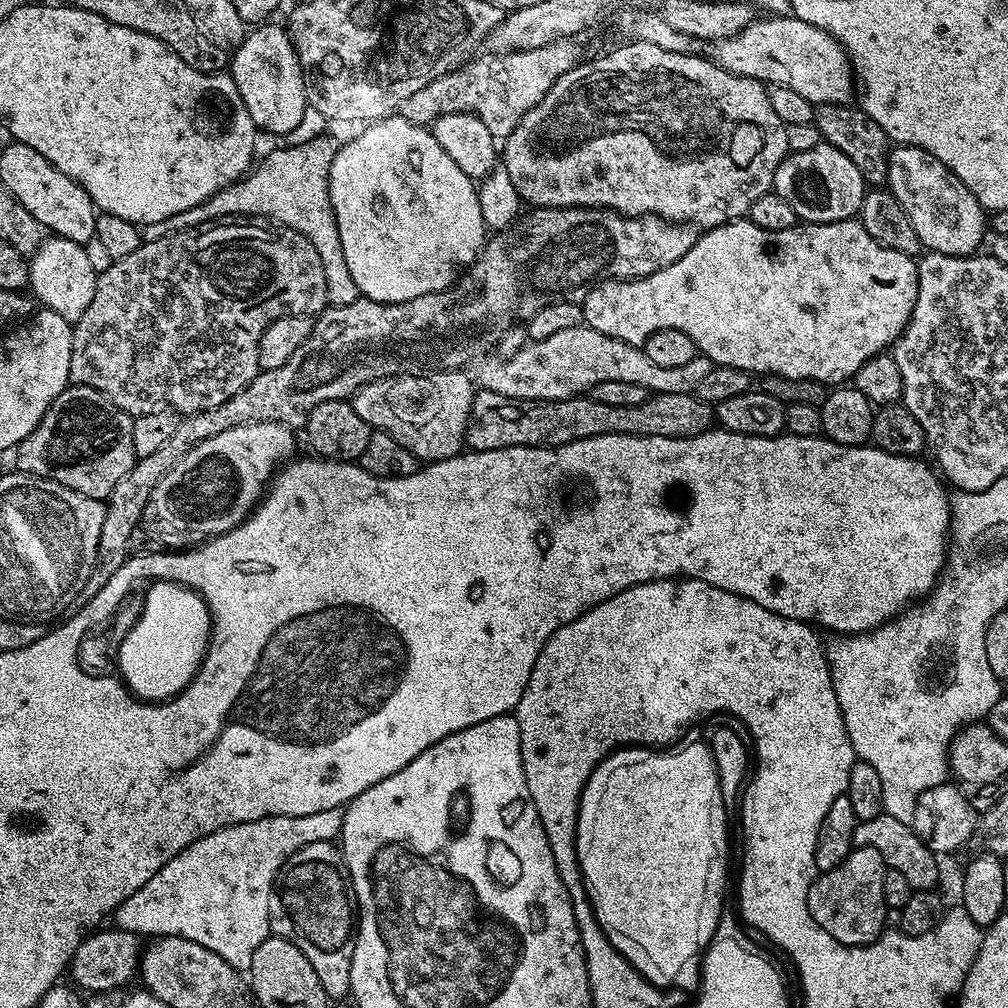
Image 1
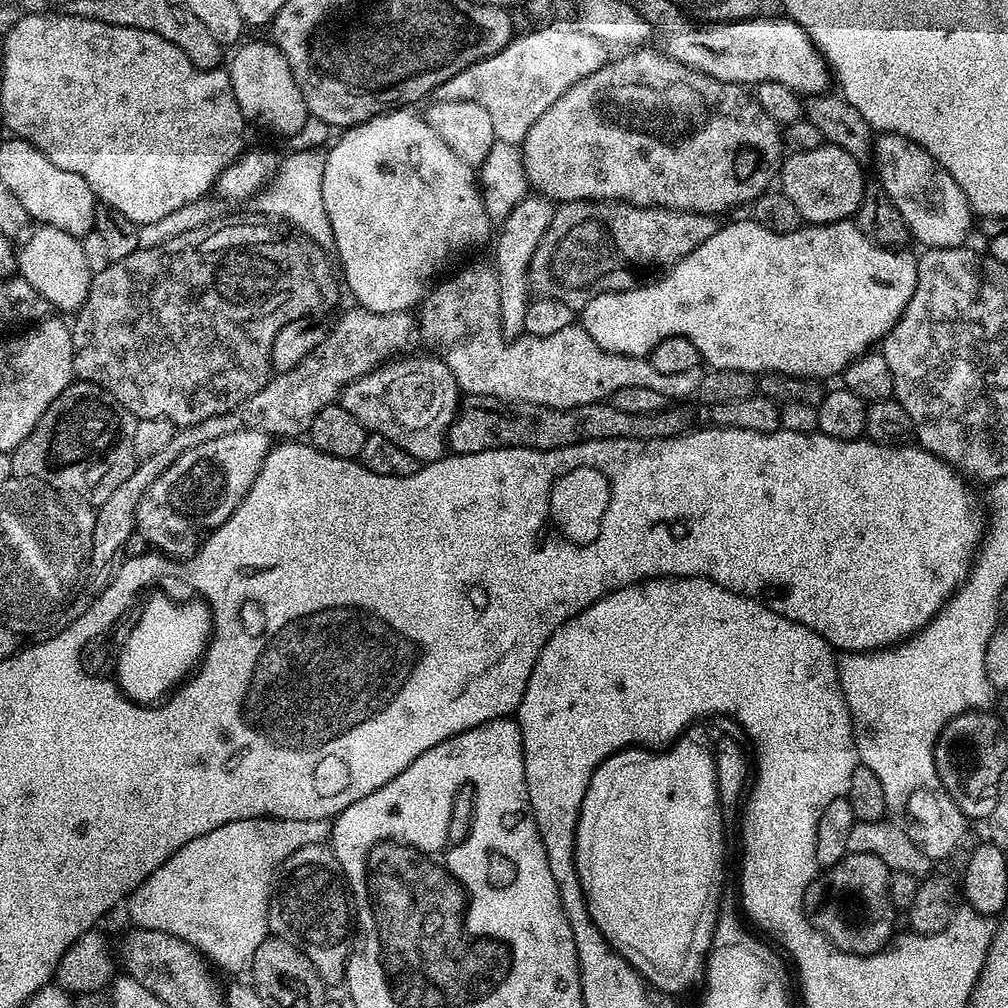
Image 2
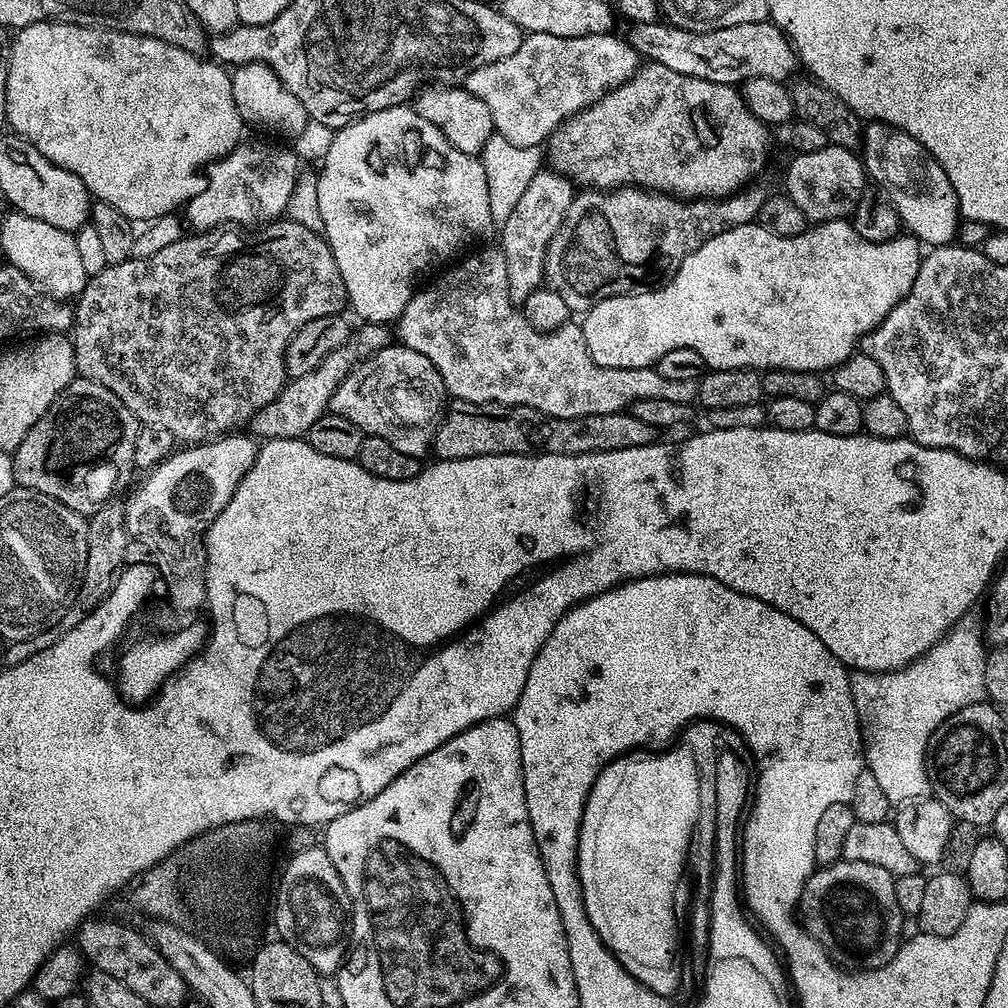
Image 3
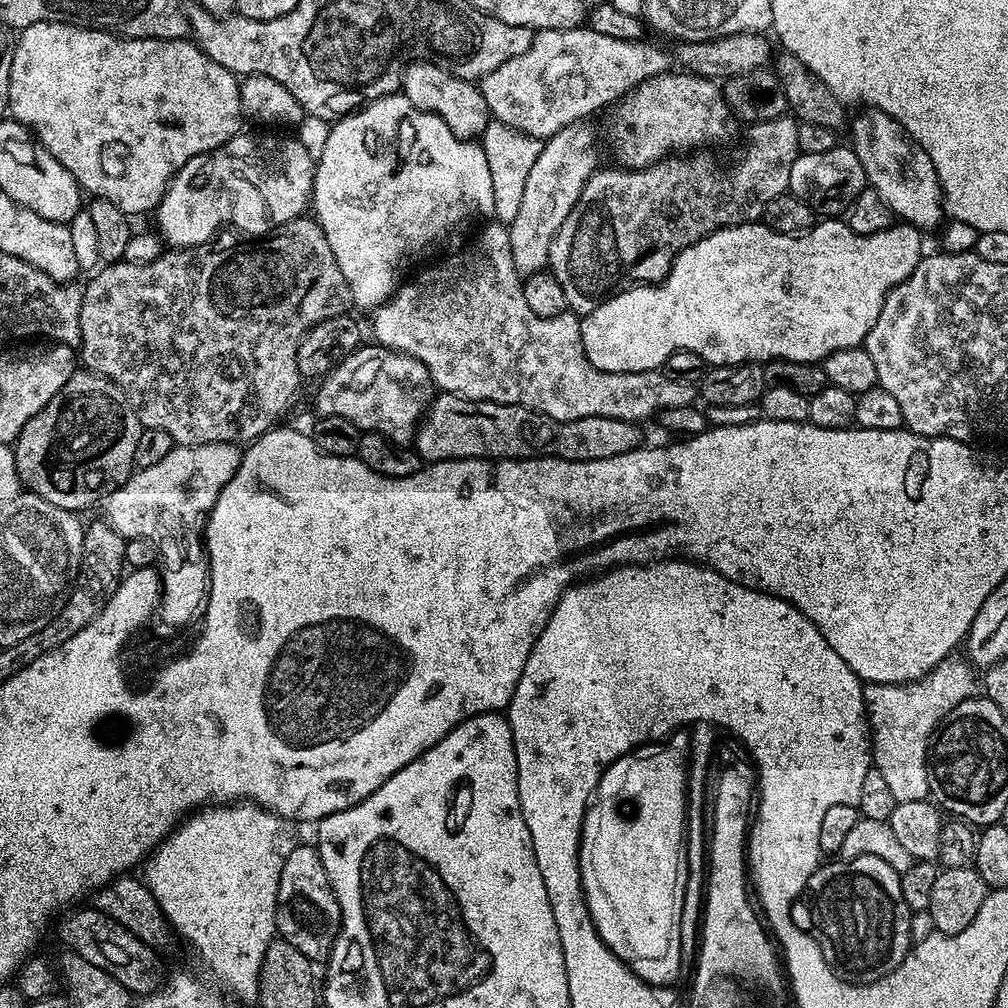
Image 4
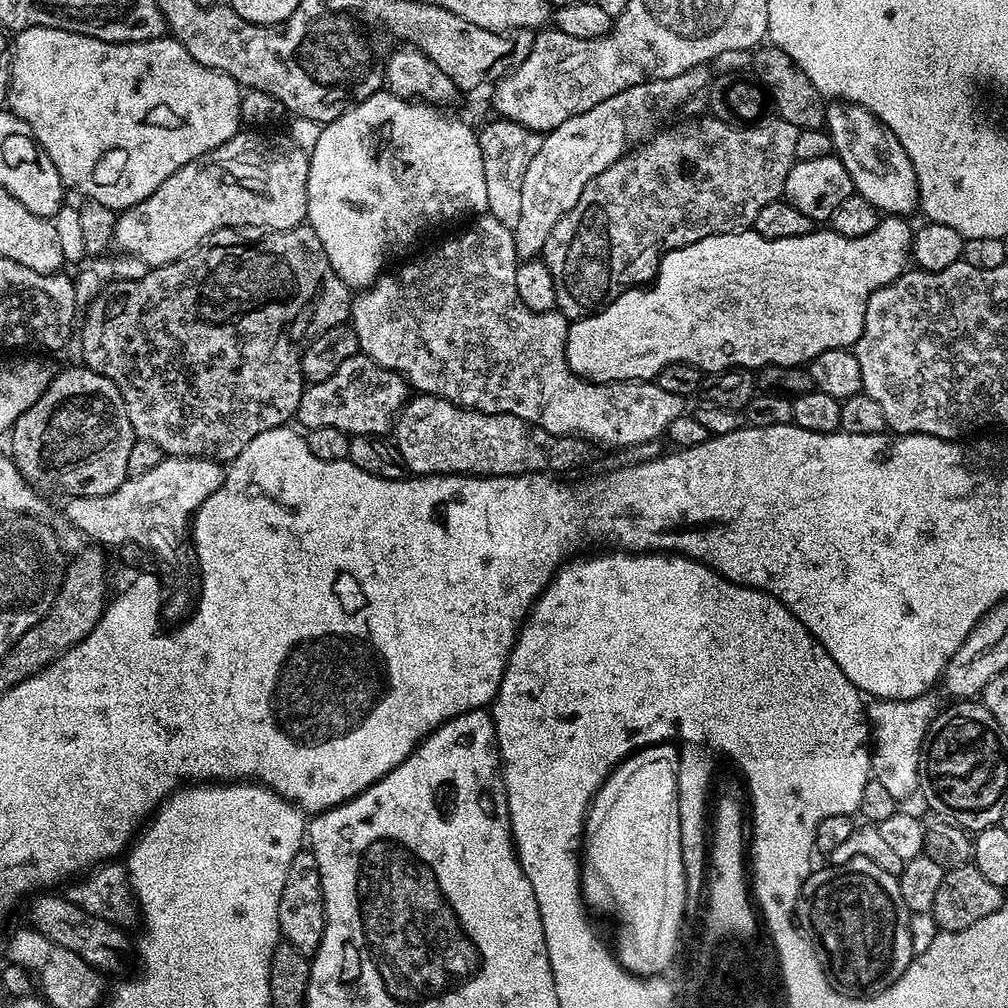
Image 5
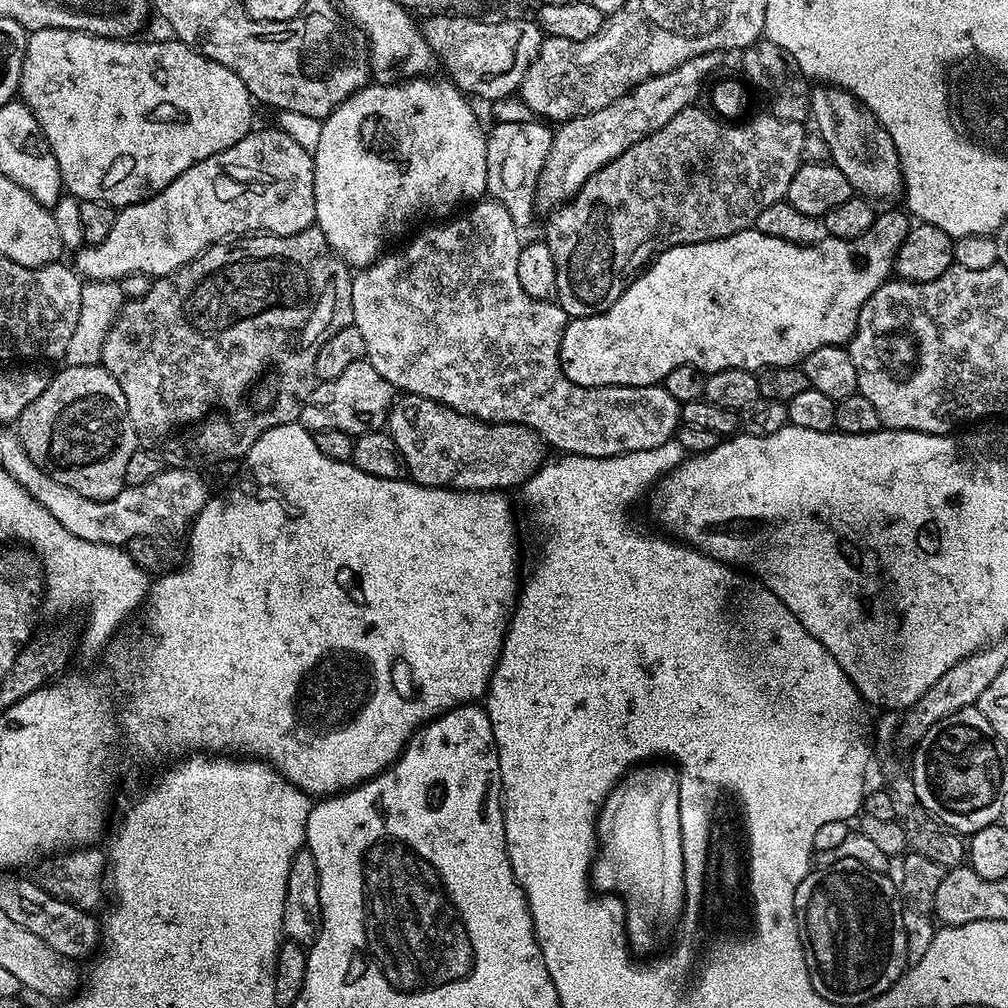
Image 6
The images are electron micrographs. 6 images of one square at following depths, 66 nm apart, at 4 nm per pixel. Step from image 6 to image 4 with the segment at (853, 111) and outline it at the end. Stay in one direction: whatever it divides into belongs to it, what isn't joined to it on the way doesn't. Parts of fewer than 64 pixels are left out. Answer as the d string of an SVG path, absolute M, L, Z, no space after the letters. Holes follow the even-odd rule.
M885 112L864 115L868 116L860 116L852 124L850 147L862 166L871 191L876 192L892 211L893 217L903 223L913 224L921 230L939 229L940 219L945 219L946 213L942 207L942 193L936 182L936 172L928 166L925 167L925 180L920 177L916 169L914 145L898 121L891 120Z

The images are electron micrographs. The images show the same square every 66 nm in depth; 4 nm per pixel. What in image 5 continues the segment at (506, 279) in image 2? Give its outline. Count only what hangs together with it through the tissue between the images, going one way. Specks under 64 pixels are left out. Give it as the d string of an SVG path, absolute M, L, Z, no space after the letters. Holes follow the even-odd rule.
M707 63L694 66L674 78L661 80L645 80L643 84L635 84L622 94L614 94L614 98L606 98L606 102L598 102L598 106L590 106L582 114L574 114L574 118L566 118L562 126L543 133L543 140L538 154L530 161L527 167L526 178L522 183L522 210L519 211L519 221L516 228L512 229L512 236L516 240L516 255L520 260L535 260L543 253L546 238L550 238L550 230L558 226L558 222L574 206L578 206L578 198L582 198L582 190L602 170L614 166L629 151L630 146L641 143L653 131L656 119L660 115L666 116L675 108L680 108L691 96L696 96L700 91L707 89L713 83L714 72L711 72Z

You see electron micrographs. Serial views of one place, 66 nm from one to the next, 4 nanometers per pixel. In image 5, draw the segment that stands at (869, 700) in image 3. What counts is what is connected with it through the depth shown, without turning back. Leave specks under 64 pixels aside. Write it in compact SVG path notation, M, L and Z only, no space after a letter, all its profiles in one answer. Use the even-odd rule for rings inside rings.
M925 694L913 700L873 699L867 705L866 715L870 725L870 751L872 754L871 775L898 802L920 786L920 747L932 719L938 714L938 707L931 695Z

